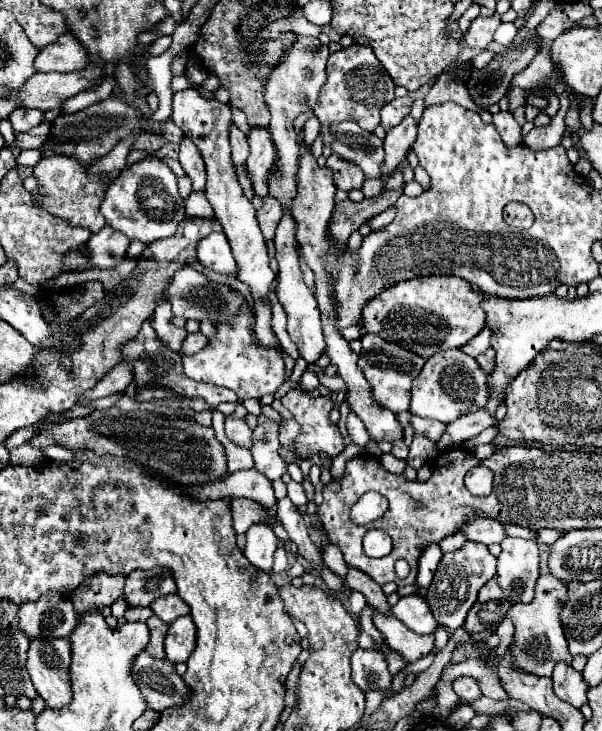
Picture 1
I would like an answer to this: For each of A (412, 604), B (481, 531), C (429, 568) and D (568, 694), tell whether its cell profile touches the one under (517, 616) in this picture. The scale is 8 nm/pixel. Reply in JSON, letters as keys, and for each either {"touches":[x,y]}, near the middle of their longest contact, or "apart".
{"A":"apart","B":"apart","C":"apart","D":{"touches":[556,664]}}

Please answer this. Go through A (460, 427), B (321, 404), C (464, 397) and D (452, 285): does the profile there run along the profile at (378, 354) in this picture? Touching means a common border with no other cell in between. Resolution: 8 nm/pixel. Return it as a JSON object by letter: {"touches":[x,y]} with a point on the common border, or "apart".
{"A":"apart","B":"apart","C":{"touches":[411,384]},"D":{"touches":[396,344]}}

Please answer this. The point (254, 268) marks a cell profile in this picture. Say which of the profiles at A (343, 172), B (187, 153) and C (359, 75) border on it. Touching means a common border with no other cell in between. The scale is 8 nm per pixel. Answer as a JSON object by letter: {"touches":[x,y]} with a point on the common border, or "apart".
{"A":"apart","B":{"touches":[201,158]},"C":"apart"}

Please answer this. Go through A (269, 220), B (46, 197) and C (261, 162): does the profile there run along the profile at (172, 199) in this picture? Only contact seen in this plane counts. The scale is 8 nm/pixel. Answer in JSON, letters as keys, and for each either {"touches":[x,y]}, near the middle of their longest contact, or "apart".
{"A":"apart","B":{"touches":[99,208]},"C":"apart"}

